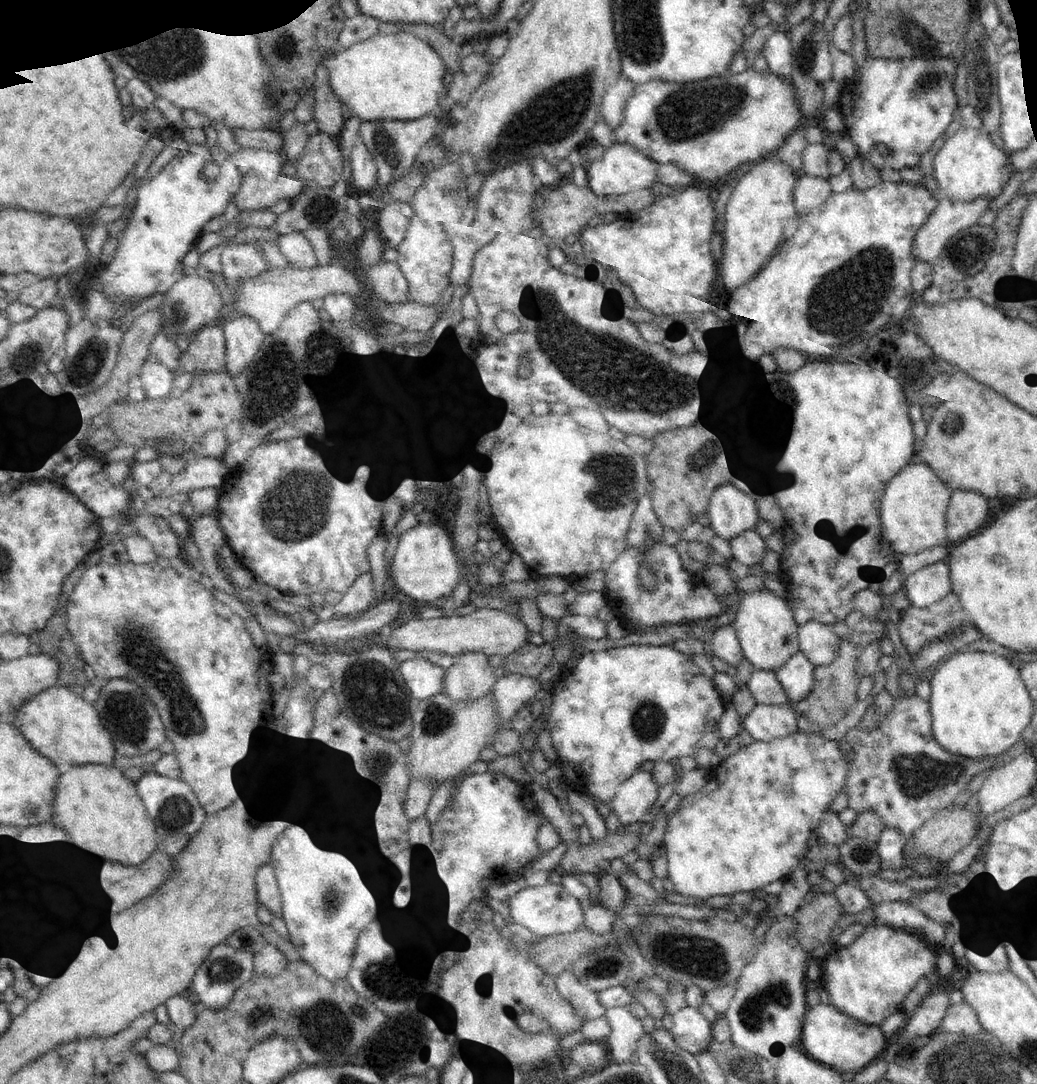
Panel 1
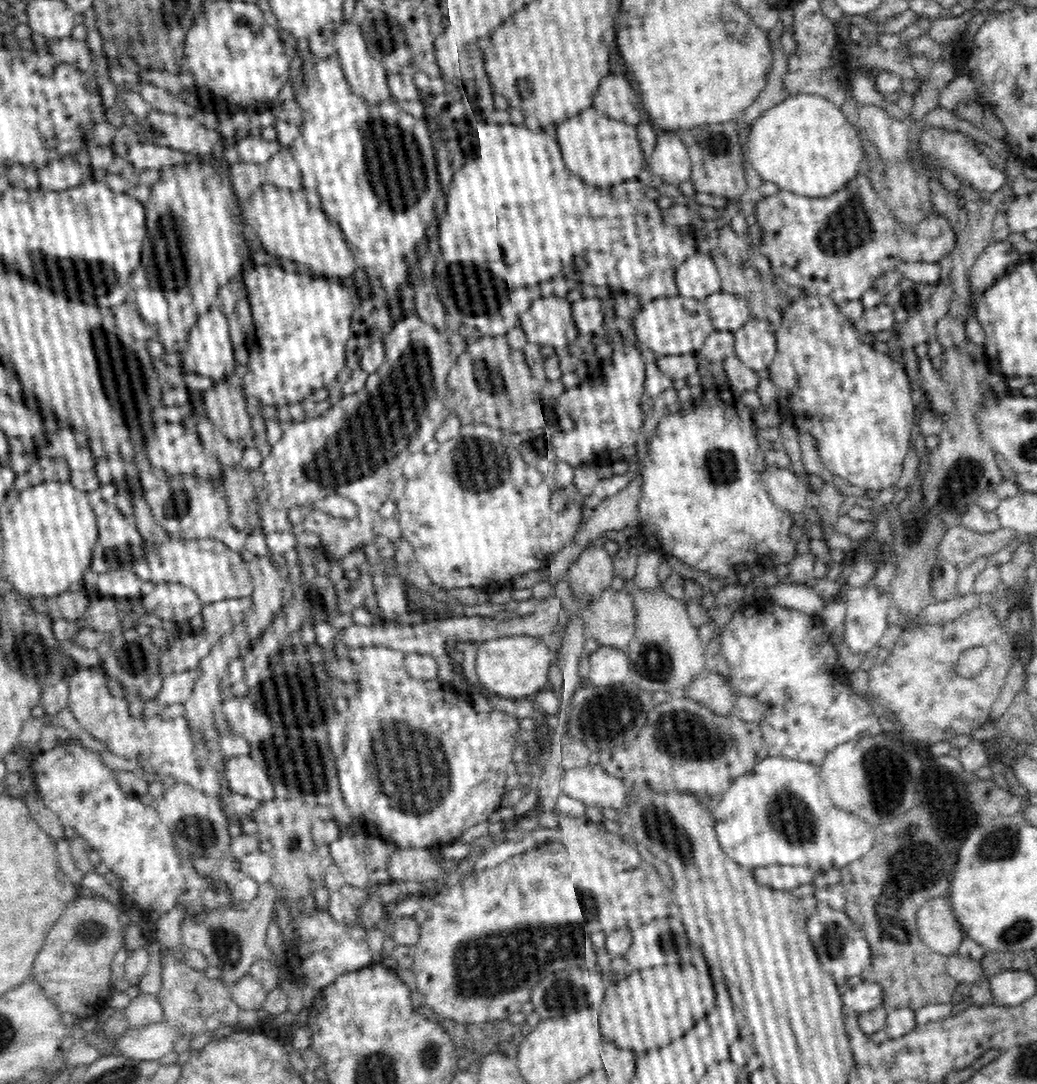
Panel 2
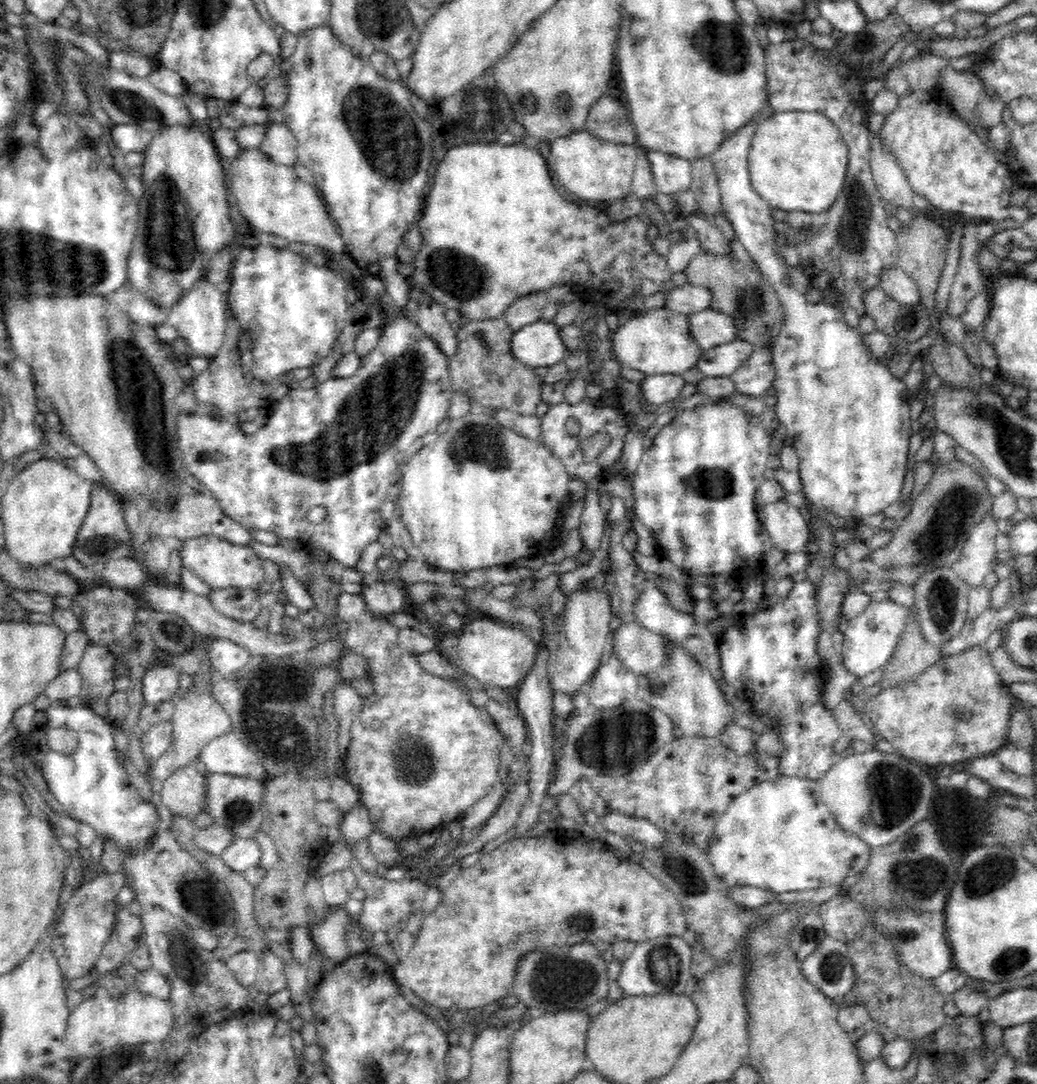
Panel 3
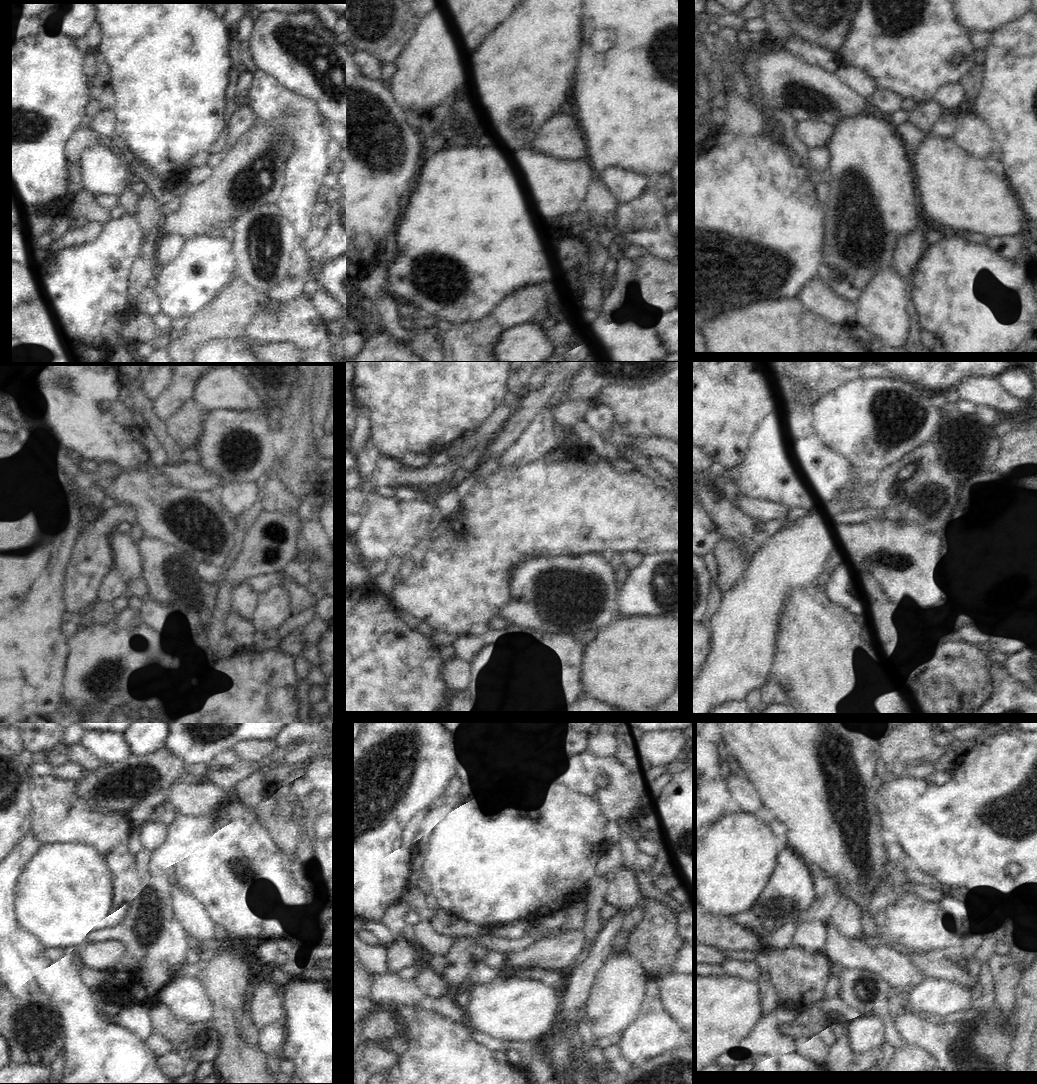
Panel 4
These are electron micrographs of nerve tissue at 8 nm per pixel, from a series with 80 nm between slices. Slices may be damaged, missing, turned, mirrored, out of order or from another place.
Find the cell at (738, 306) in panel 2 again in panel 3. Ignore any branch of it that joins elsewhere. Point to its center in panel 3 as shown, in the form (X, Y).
(711, 329)

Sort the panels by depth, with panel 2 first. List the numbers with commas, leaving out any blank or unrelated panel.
2, 1, 3, 4

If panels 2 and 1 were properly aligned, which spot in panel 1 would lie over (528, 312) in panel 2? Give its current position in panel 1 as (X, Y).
(739, 495)

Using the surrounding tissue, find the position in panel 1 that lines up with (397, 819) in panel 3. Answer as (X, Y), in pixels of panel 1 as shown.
(231, 513)

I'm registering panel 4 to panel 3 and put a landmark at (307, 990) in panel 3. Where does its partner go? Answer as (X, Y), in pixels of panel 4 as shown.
(309, 625)

